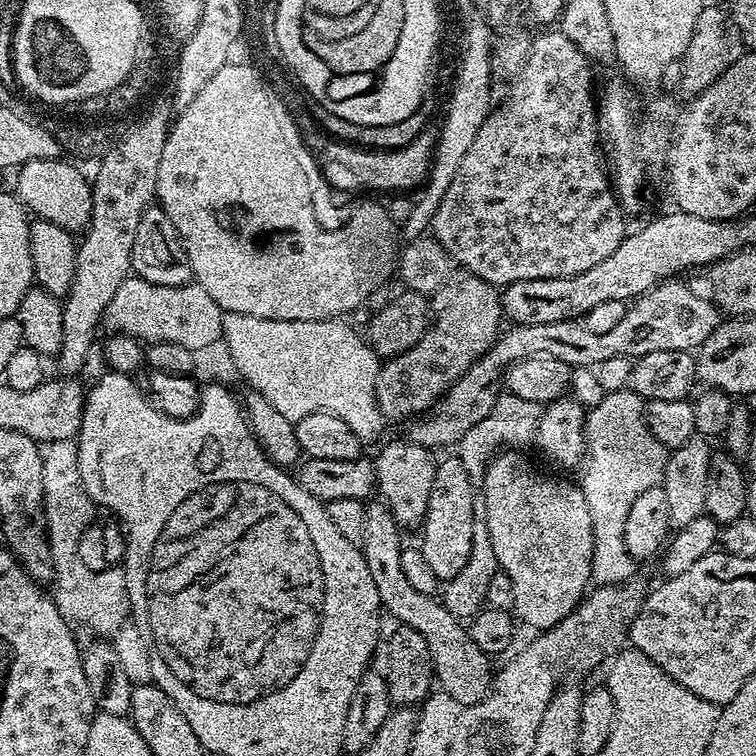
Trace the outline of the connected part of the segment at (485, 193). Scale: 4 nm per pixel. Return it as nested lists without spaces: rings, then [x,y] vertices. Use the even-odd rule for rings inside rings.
[[[559,30],[541,32],[544,33],[531,39],[528,56],[520,67],[520,71],[515,73],[513,80],[516,81],[509,86],[508,97],[501,102],[500,108],[496,106],[489,111],[474,137],[474,142],[466,150],[465,157],[462,158],[461,165],[458,166],[457,173],[454,174],[453,182],[450,183],[450,188],[446,191],[448,200],[442,198],[441,205],[438,206],[430,227],[431,235],[457,265],[460,263],[461,269],[472,272],[487,284],[497,286],[516,284],[520,280],[543,282],[559,280],[566,276],[577,276],[598,266],[598,262],[602,262],[603,259],[614,254],[621,242],[620,216],[616,213],[618,197],[614,191],[613,181],[610,179],[606,152],[602,147],[602,133],[598,127],[598,96],[596,92],[592,93],[592,72],[588,69],[590,61],[587,56],[580,53],[574,42],[562,35]]]

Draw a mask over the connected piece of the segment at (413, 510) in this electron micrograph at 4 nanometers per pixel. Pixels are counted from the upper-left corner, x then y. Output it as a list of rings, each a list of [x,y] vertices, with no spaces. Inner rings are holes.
[[[407,438],[392,440],[377,456],[374,456],[376,488],[384,496],[383,503],[387,504],[397,524],[419,525],[426,514],[426,506],[430,502],[430,486],[434,486],[434,474],[437,461],[432,460],[433,453],[422,445],[413,444]]]

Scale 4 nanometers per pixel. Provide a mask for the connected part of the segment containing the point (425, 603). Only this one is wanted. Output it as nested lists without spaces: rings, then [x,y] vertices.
[[[401,579],[400,588],[384,588],[382,592],[382,608],[388,612],[405,628],[418,630],[422,638],[426,638],[426,646],[430,646],[432,667],[439,687],[450,698],[454,698],[462,706],[478,702],[492,687],[494,668],[491,668],[490,658],[478,646],[474,646],[472,637],[468,635],[467,627],[455,616],[451,616],[443,603],[438,602],[436,596],[418,594],[410,582]]]

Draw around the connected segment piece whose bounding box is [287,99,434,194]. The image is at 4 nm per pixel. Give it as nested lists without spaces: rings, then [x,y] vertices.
[[[300,100],[287,101],[288,112],[300,137],[309,152],[316,158],[324,179],[332,185],[333,189],[344,194],[376,194],[372,192],[386,192],[385,194],[404,194],[407,188],[419,189],[429,178],[429,168],[433,164],[434,136],[431,131],[425,130],[414,138],[404,148],[362,148],[347,142],[341,142],[327,134],[319,127],[314,126],[314,121],[306,103]]]

